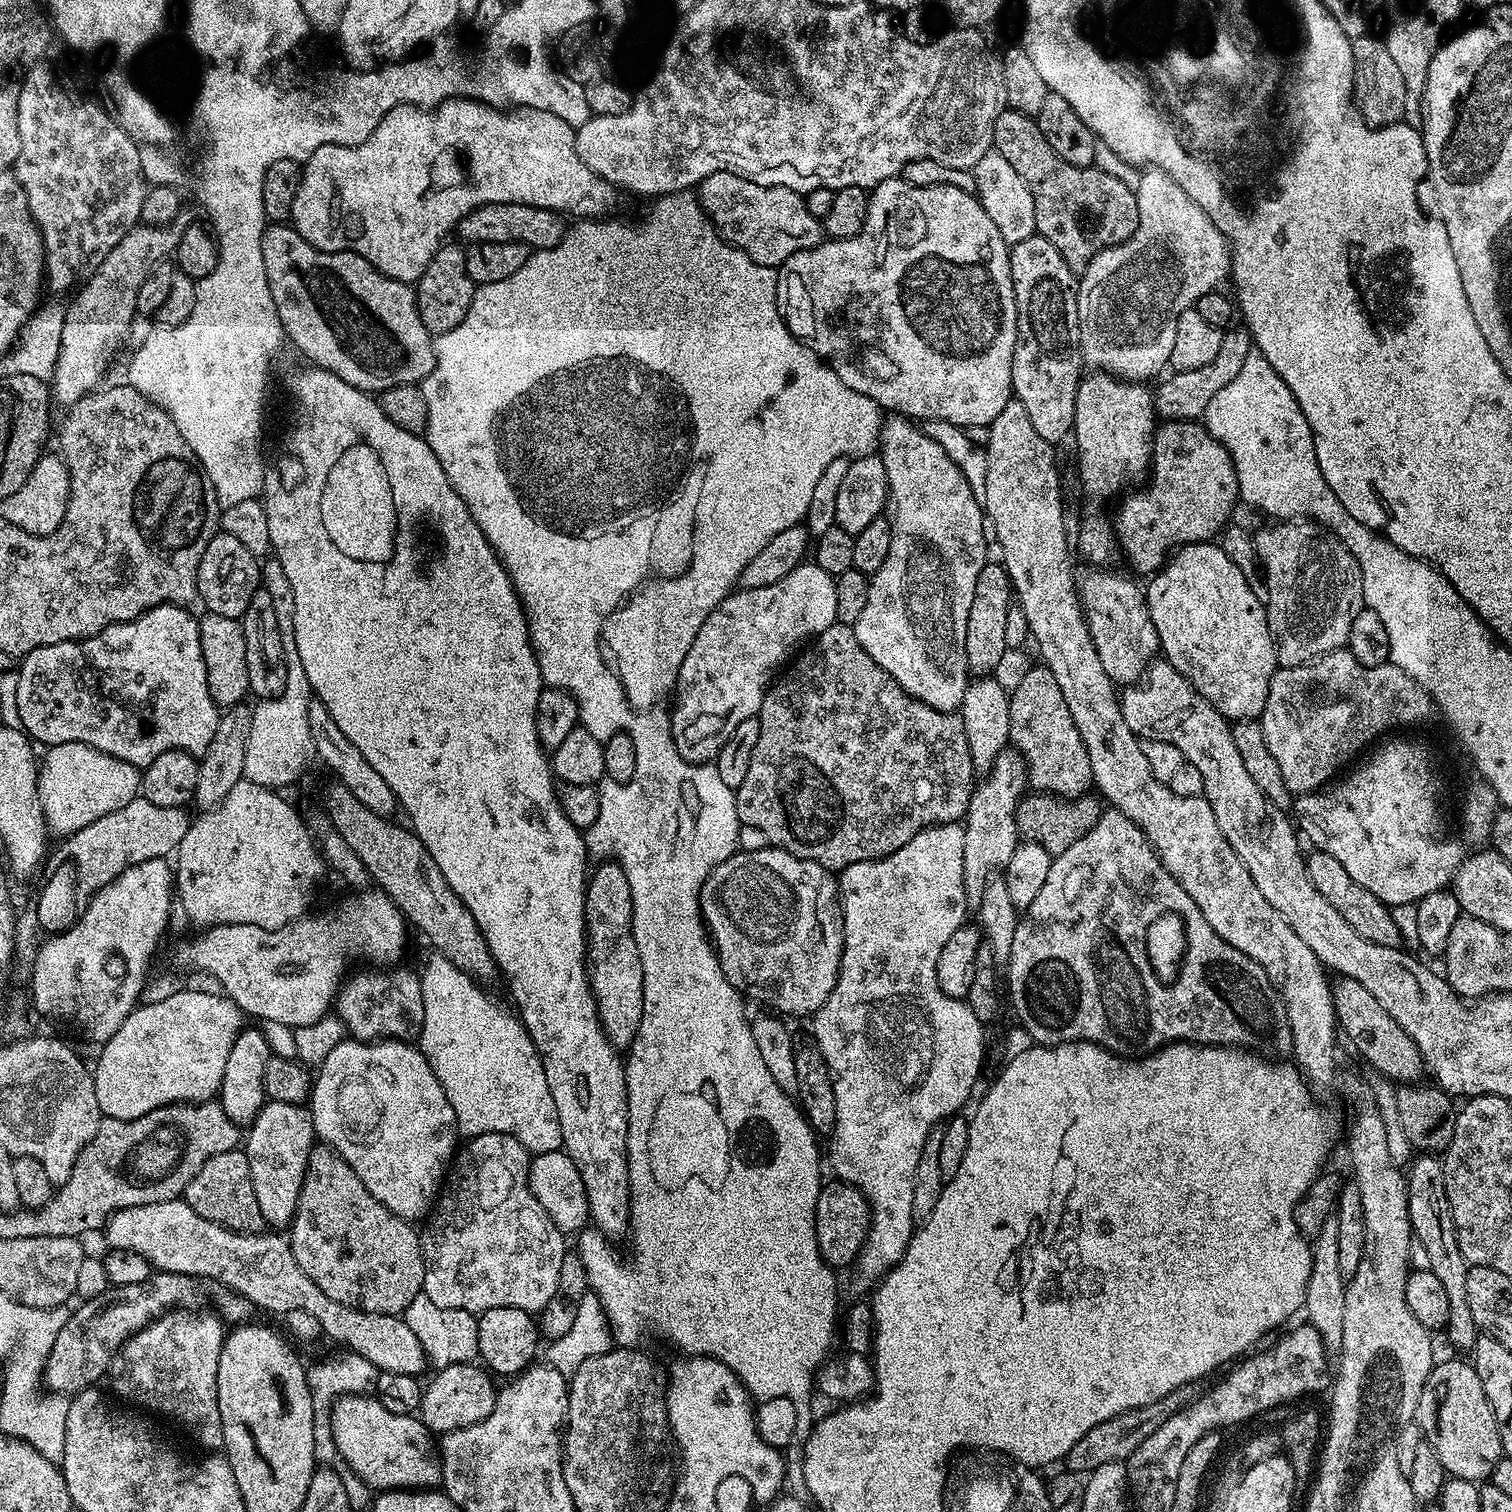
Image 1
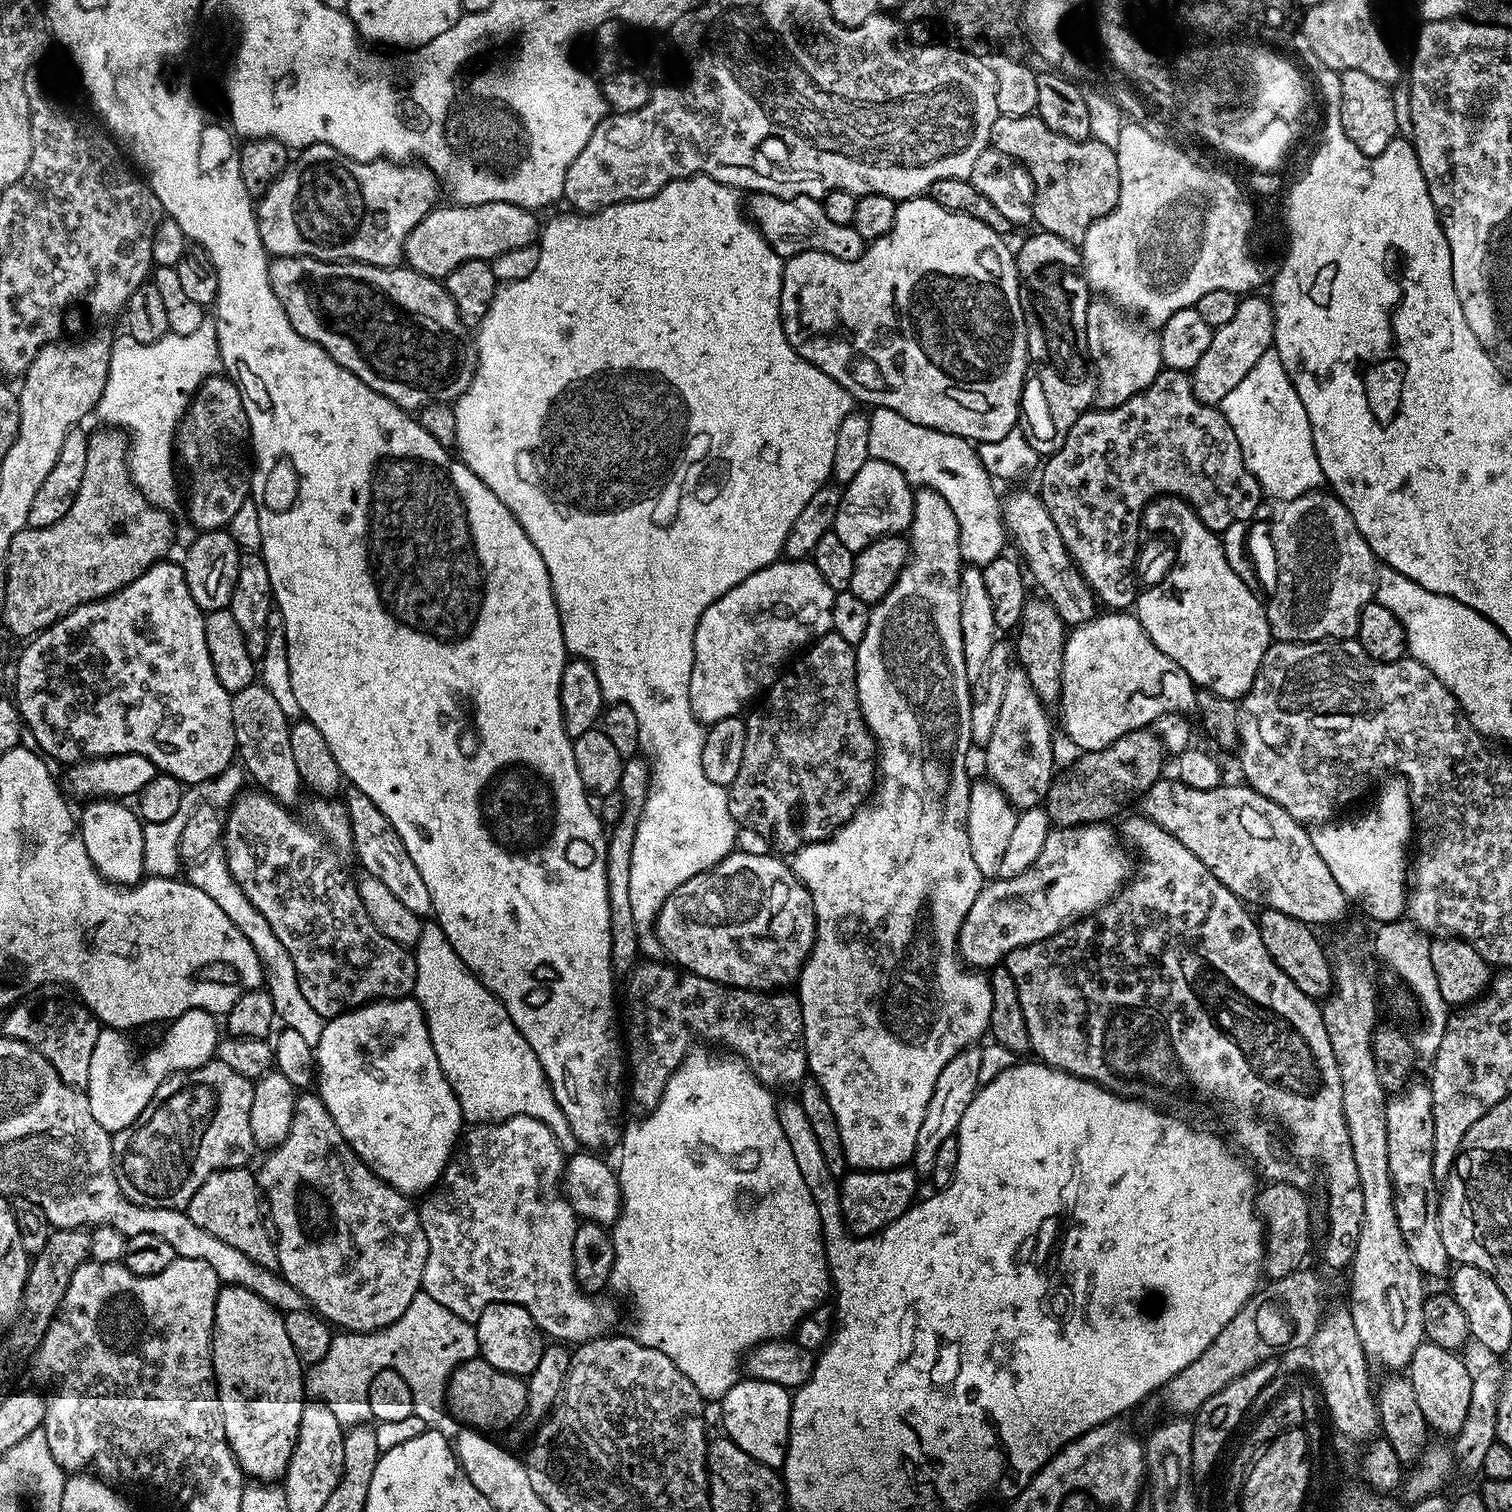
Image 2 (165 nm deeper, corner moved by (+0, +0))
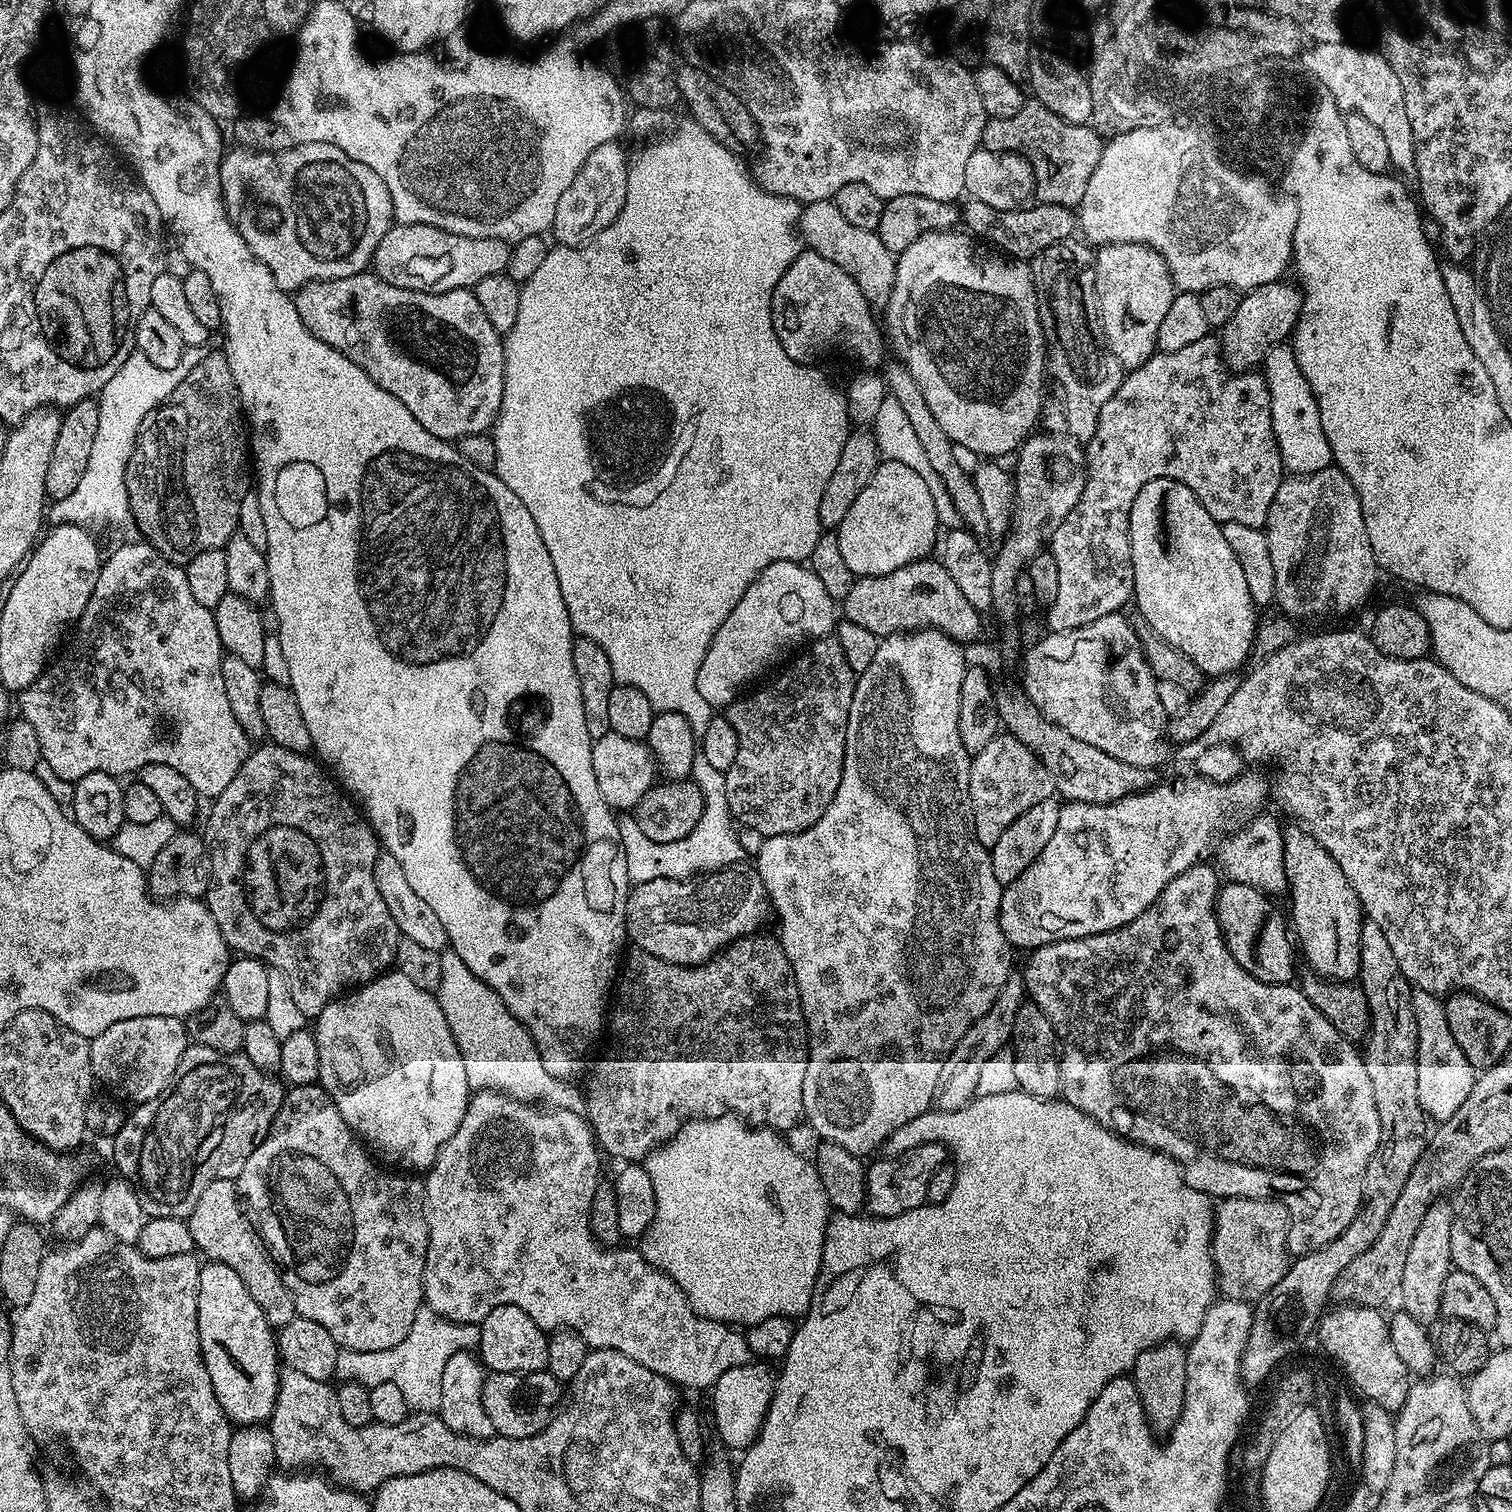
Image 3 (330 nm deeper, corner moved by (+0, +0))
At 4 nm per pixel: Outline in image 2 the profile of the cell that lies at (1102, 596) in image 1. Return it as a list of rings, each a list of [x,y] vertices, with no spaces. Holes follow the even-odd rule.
[[[1035,491],[1012,492],[1008,497],[1003,497],[1002,511],[1005,533],[1021,552],[1019,555],[1026,565],[1027,575],[1036,579],[1037,586],[1041,588],[1037,589],[1054,606],[1054,610],[1058,610],[1065,625],[1075,626],[1095,619],[1098,615],[1096,595],[1092,593],[1090,586],[1082,578],[1080,567],[1066,550],[1066,542],[1062,534],[1058,534],[1058,526],[1054,526],[1054,518],[1050,518],[1050,510],[1046,510],[1039,495]]]

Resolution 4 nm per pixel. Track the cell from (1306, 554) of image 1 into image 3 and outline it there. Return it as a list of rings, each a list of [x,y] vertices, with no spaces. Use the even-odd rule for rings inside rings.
[[[1333,466],[1305,476],[1285,475],[1284,481],[1278,486],[1278,494],[1274,494],[1274,502],[1270,502],[1266,531],[1268,533],[1268,545],[1270,546],[1270,562],[1274,562],[1275,603],[1280,604],[1279,611],[1283,615],[1296,622],[1316,620],[1319,616],[1348,616],[1351,612],[1358,611],[1371,598],[1372,591],[1376,588],[1376,576],[1378,577],[1374,550],[1370,546],[1370,534],[1366,534],[1366,522],[1362,518],[1362,506],[1358,502],[1358,494],[1354,490],[1350,478],[1346,478],[1342,469]]]

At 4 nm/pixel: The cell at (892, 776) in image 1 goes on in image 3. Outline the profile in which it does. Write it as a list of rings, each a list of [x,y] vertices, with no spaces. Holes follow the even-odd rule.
[[[834,638],[813,640],[800,654],[801,656],[773,684],[768,684],[765,688],[750,693],[749,696],[741,695],[733,700],[726,709],[730,726],[734,726],[734,730],[738,733],[738,754],[734,757],[730,770],[724,773],[728,809],[731,810],[733,821],[737,825],[756,830],[765,838],[804,832],[810,826],[814,826],[814,822],[818,822],[818,818],[822,818],[822,814],[830,806],[832,799],[836,797],[836,791],[842,782],[844,751],[846,750],[846,722],[850,718],[850,702],[854,702],[857,673],[853,672],[850,662],[846,662],[846,654],[842,654],[842,646]]]

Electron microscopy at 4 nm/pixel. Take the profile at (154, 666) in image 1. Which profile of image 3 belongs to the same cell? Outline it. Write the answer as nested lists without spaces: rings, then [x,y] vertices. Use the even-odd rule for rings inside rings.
[[[139,543],[124,544],[121,548],[114,549],[109,556],[107,553],[100,566],[98,582],[94,582],[94,594],[90,594],[86,610],[82,610],[79,620],[71,629],[63,645],[64,653],[62,648],[59,655],[44,669],[44,673],[29,688],[24,688],[18,693],[19,715],[32,725],[38,734],[43,767],[48,767],[60,780],[75,782],[86,778],[86,774],[95,772],[105,772],[117,778],[124,778],[127,772],[139,773],[141,770],[151,769],[148,768],[151,764],[161,764],[164,767],[161,769],[181,773],[201,797],[215,798],[222,794],[222,790],[226,790],[226,786],[230,786],[234,774],[238,774],[242,762],[246,762],[250,751],[250,738],[246,730],[238,726],[238,718],[234,718],[234,710],[230,710],[230,701],[226,699],[226,682],[222,682],[222,649],[218,638],[218,626],[214,622],[214,611],[195,600],[194,594],[190,591],[190,582],[186,582],[186,574],[181,565],[158,554],[158,550],[154,550],[151,544]]]

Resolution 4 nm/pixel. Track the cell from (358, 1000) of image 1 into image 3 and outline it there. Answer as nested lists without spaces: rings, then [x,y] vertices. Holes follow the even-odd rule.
[[[271,742],[261,743],[249,751],[246,762],[242,762],[238,774],[234,774],[230,786],[226,786],[226,790],[222,790],[222,794],[215,797],[211,804],[208,821],[202,829],[212,867],[206,903],[210,914],[214,914],[214,922],[218,922],[218,930],[222,930],[222,938],[233,953],[255,956],[257,960],[263,960],[269,968],[276,968],[282,974],[286,974],[286,982],[290,982],[290,994],[294,997],[298,1010],[302,1010],[306,1018],[319,1016],[322,1009],[332,1000],[345,995],[349,990],[359,988],[361,984],[377,980],[393,967],[396,943],[399,942],[401,935],[394,918],[390,918],[386,901],[382,894],[378,894],[378,882],[374,882],[374,862],[382,851],[378,837],[362,815],[361,809],[341,791],[337,781],[311,755],[286,750]]]

